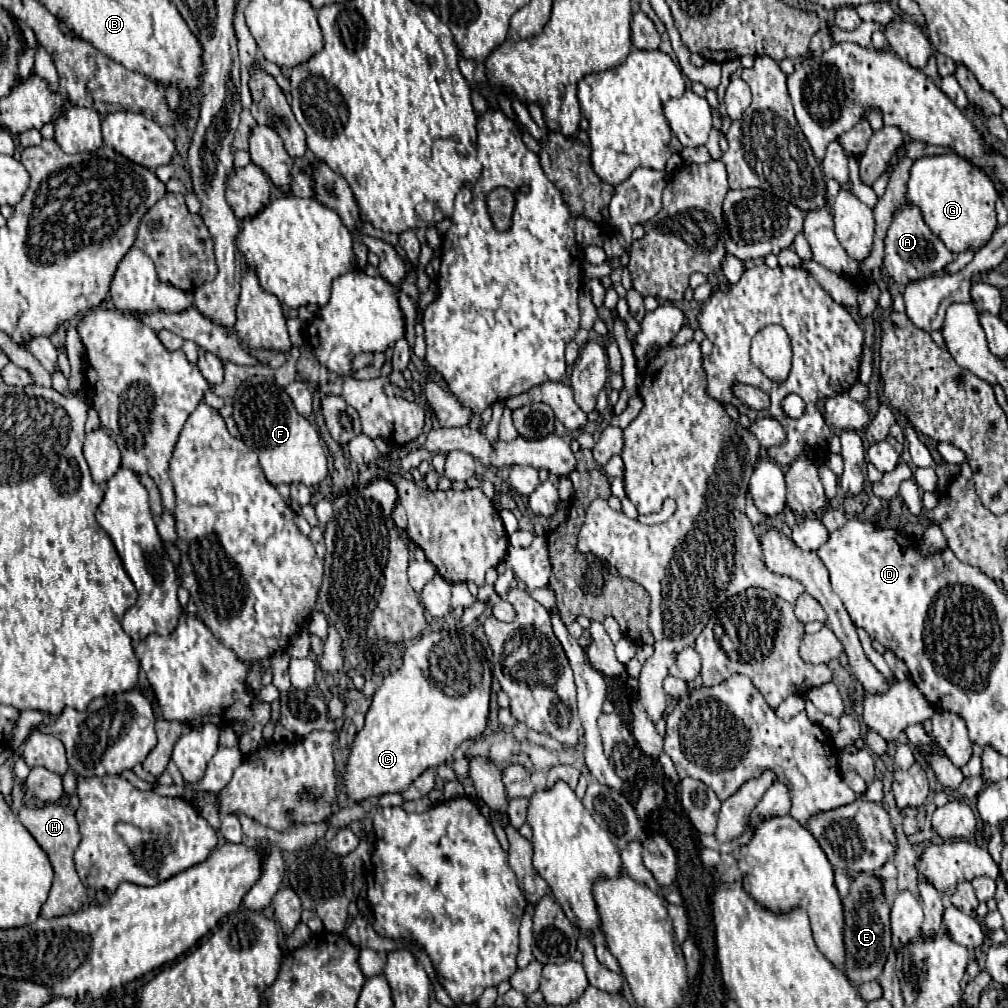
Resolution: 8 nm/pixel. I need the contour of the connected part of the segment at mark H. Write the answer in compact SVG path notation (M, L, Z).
M49 804L49 806L43 806L43 808L21 808L19 810L19 820L33 834L33 838L39 842L39 846L47 852L47 856L53 864L53 870L55 870L53 888L49 892L47 902L41 908L41 914L45 918L55 918L55 916L77 912L85 904L89 904L87 888L79 880L79 876L75 872L75 862L73 862L73 854L75 854L75 850L79 846L79 840L81 840L79 826L77 826L77 820L75 820L75 810L69 808L69 806L61 806L61 804Z

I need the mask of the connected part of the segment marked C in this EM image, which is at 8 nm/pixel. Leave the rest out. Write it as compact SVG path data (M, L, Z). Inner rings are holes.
M429 632L403 652L403 662L397 670L389 672L373 694L371 708L365 716L365 726L357 732L349 764L345 770L345 792L351 800L361 802L369 796L387 792L403 792L427 768L435 768L449 760L453 752L465 742L479 738L489 720L491 700L491 668L483 644L467 632ZM429 658L435 658L435 672Z

